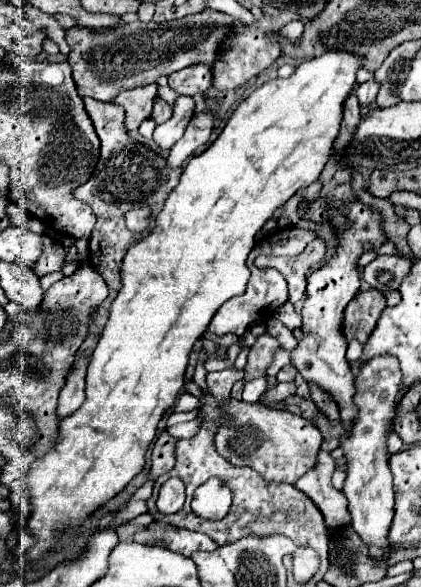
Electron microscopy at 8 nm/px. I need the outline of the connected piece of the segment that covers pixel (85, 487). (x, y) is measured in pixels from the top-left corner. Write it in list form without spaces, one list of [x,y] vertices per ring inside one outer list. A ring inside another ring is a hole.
[[[325,52],[317,58],[311,58],[311,60],[305,60],[301,62],[295,72],[289,76],[289,78],[275,78],[275,80],[269,80],[265,82],[263,86],[259,86],[255,92],[251,92],[239,106],[237,110],[231,114],[227,126],[223,128],[223,132],[219,134],[219,138],[199,156],[193,156],[187,164],[187,168],[183,170],[181,174],[181,182],[179,186],[169,194],[163,210],[159,212],[157,216],[157,226],[153,228],[153,232],[149,236],[145,236],[141,242],[137,244],[131,244],[125,258],[123,258],[123,264],[121,264],[121,280],[123,280],[123,288],[119,290],[117,298],[113,300],[111,304],[111,314],[109,314],[109,320],[101,332],[101,338],[99,338],[99,344],[93,352],[93,358],[89,362],[89,368],[87,368],[87,398],[83,402],[83,406],[79,410],[75,410],[75,414],[71,414],[71,418],[65,418],[63,420],[63,426],[59,426],[59,442],[57,446],[47,452],[45,456],[41,456],[35,466],[31,466],[31,470],[27,472],[27,478],[25,478],[25,484],[29,488],[29,496],[31,496],[31,518],[29,518],[29,524],[27,528],[37,536],[37,544],[33,546],[33,550],[29,550],[27,554],[19,555],[17,562],[19,566],[29,566],[31,562],[35,560],[41,560],[45,552],[49,550],[55,550],[61,546],[61,542],[57,542],[57,528],[65,526],[65,524],[73,524],[73,526],[79,526],[79,522],[93,510],[97,510],[103,502],[107,502],[109,498],[113,498],[117,492],[121,492],[129,480],[141,472],[141,468],[145,466],[145,450],[149,448],[149,444],[153,442],[155,438],[155,432],[157,432],[157,422],[161,420],[163,412],[169,410],[175,402],[175,396],[179,392],[179,388],[183,386],[183,374],[185,374],[185,368],[187,368],[187,362],[189,362],[189,352],[193,348],[193,344],[197,342],[197,338],[207,330],[213,314],[233,296],[239,296],[243,294],[247,282],[249,282],[249,268],[247,268],[247,256],[253,248],[253,238],[255,234],[261,230],[261,226],[273,216],[273,212],[285,204],[299,188],[305,188],[309,184],[313,184],[319,174],[323,172],[329,156],[331,156],[331,150],[333,150],[333,142],[335,138],[339,136],[339,130],[341,130],[341,120],[343,120],[343,104],[349,96],[349,92],[355,88],[357,84],[357,70],[363,68],[363,56],[361,54],[351,54],[351,52]]]

